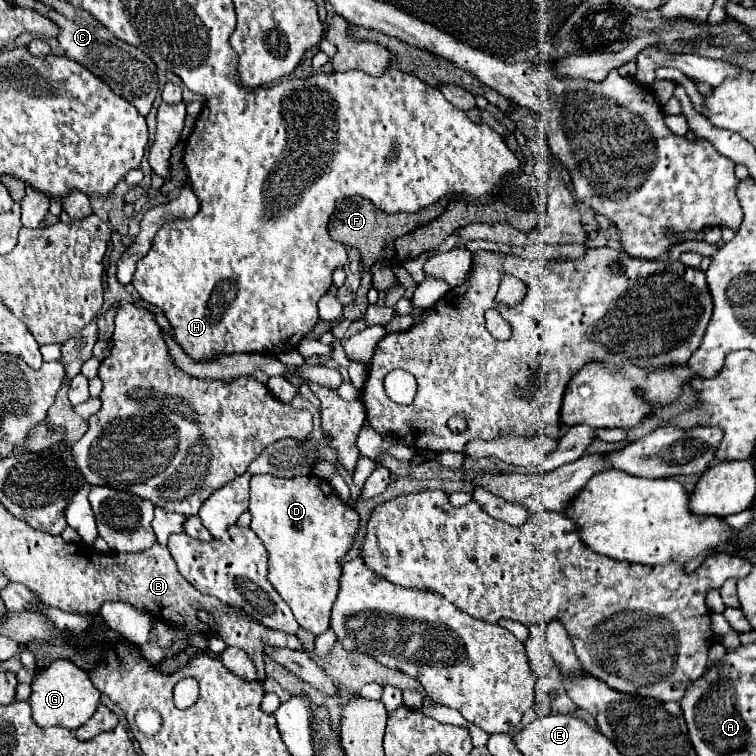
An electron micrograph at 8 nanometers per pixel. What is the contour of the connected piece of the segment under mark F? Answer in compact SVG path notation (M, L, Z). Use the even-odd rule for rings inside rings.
M350 197L350 199L342 199L336 203L336 211L330 217L330 237L334 241L340 241L344 245L356 247L362 253L362 261L366 271L370 269L370 265L374 261L380 261L380 257L386 261L394 261L396 257L396 249L394 249L394 241L402 235L408 235L410 231L414 231L416 227L422 227L426 223L430 223L432 219L436 219L448 205L450 197L442 197L442 201L436 201L434 205L420 209L418 213L384 213L378 207L374 207L374 203L370 199L364 197Z

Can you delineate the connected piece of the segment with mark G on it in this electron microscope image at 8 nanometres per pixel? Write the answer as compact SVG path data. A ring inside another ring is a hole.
M58 659L48 669L36 673L32 681L32 695L30 695L30 707L32 707L32 719L38 727L66 727L70 731L76 731L82 727L96 711L100 691L92 685L86 671L76 667L72 661Z

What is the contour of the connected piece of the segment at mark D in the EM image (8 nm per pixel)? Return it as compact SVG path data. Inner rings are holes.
M254 475L250 481L250 529L268 551L268 581L290 605L298 625L320 635L330 625L330 607L342 575L340 561L350 551L360 527L358 513L342 503L330 483L316 475L280 479Z

